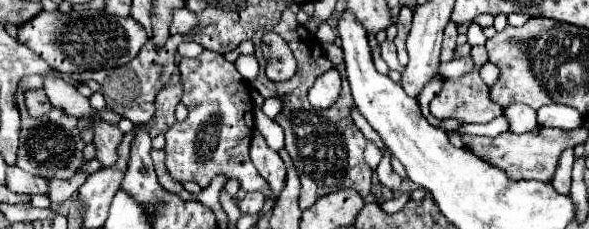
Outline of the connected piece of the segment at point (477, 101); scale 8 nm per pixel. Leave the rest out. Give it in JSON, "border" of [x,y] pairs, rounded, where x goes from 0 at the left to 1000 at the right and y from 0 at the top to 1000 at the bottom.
{"border":[[[801,201],[800,245],[801,262],[805,262],[805,314],[801,314],[801,323],[791,323],[791,332],[784,332],[784,341],[774,341],[774,349],[754,349],[750,402],[730,445],[730,489],[733,489],[733,507],[740,507],[740,515],[747,515],[747,524],[778,515],[778,524],[784,524],[784,533],[791,533],[791,541],[798,541],[798,533],[822,541],[822,533],[832,533],[835,515],[842,515],[842,507],[849,507],[849,498],[856,489],[856,472],[832,428],[832,384],[829,384],[829,376],[818,358],[818,341],[815,341],[815,297],[820,275],[829,266],[823,201]]]}

